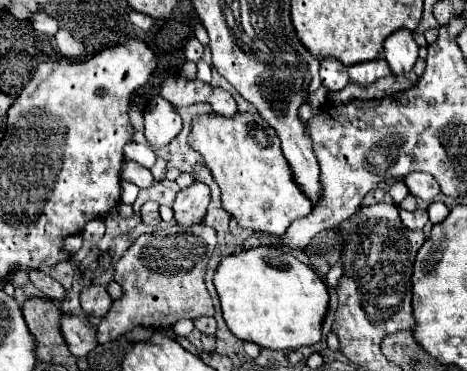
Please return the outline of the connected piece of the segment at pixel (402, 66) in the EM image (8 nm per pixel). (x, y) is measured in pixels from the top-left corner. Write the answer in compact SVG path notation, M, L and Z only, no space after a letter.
M400 29L384 41L384 59L394 75L406 75L412 71L418 59L418 45L408 29Z

